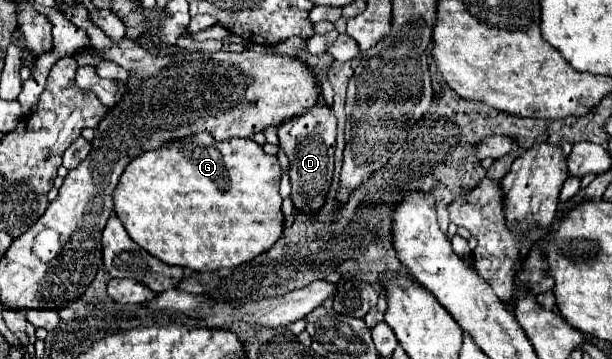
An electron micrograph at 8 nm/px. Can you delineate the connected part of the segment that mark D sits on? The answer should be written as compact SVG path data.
M323 100L307 108L301 116L289 118L283 122L283 126L279 126L279 146L289 156L289 176L293 188L291 200L295 208L315 210L323 206L325 194L333 178L335 138L337 138L337 118Z

